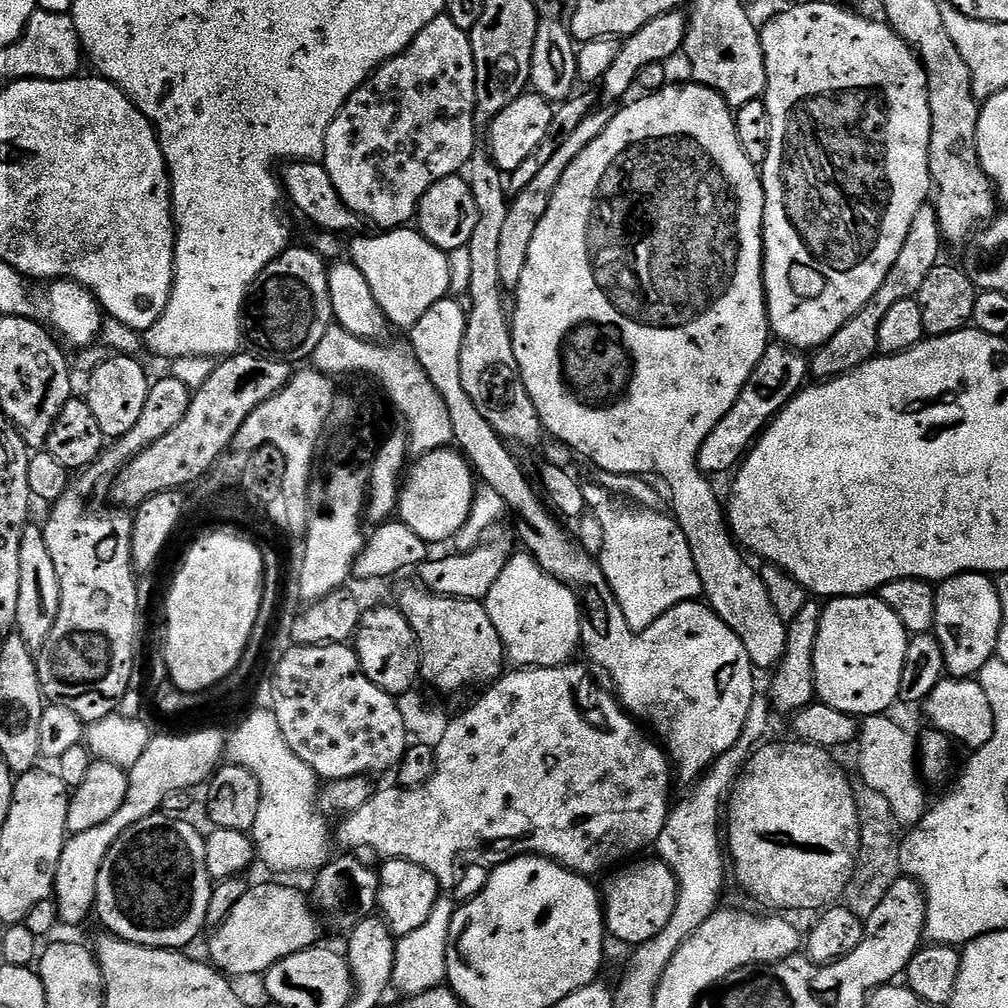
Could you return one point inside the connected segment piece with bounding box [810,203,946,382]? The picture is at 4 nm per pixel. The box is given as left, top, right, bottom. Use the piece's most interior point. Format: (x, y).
(857, 342)

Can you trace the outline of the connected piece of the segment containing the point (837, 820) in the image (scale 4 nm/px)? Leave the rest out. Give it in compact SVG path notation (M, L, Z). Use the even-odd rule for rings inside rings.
M789 738L789 740L784 740L781 744L768 744L769 742L764 742L759 745L749 755L748 761L744 764L743 768L740 770L739 776L736 777L736 783L732 785L732 791L726 800L726 848L730 853L730 864L736 867L736 876L740 879L740 884L757 900L760 904L765 904L765 909L775 910L777 913L788 910L823 910L829 906L835 905L837 901L843 897L846 886L850 882L850 878L856 873L856 857L860 855L860 823L858 822L858 806L856 805L856 792L852 784L848 781L848 776L844 773L844 768L835 760L833 753L826 748L820 748L817 744L805 744L803 740L797 740L795 738Z

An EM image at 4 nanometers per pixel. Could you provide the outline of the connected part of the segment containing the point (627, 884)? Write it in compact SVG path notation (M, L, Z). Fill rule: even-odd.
M637 859L632 862L637 864L629 863L624 866L629 868L621 867L616 870L621 872L613 871L607 877L609 880L605 882L604 888L602 884L602 907L607 935L629 946L644 944L650 938L654 938L666 926L666 922L670 922L670 914L674 914L676 905L674 874L663 860L651 859Z

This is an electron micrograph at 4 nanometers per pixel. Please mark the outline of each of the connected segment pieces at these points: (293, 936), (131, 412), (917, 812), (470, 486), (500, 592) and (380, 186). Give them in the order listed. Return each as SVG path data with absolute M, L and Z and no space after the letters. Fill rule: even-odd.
M255 884L207 937L209 961L229 978L263 974L282 958L321 943L322 921L309 897L288 884Z
M112 354L108 357L101 359L100 363L87 373L88 389L82 392L82 396L88 401L102 434L109 441L115 442L121 436L130 434L132 427L138 423L142 410L146 410L146 398L152 384L150 379L148 380L147 370L139 364L135 355Z
M881 714L878 716L863 717L862 723L858 728L858 745L860 744L860 776L863 787L870 790L878 790L896 815L896 823L900 826L911 826L917 824L924 813L930 807L930 799L924 793L925 785L922 783L922 773L918 767L918 740L914 735L911 736L902 725L896 720L891 720L891 715Z
M451 447L434 450L419 457L415 463L407 469L402 480L398 505L399 523L410 526L410 530L414 530L414 534L418 534L418 538L429 545L435 546L439 540L451 541L472 513L472 503L478 487L474 469L459 451Z
M527 551L508 557L498 582L490 586L490 594L482 602L502 638L504 655L520 668L553 668L567 664L581 647L580 603L565 584L558 582Z
M447 14L430 22L410 42L402 54L381 64L342 106L338 118L326 130L322 163L342 194L342 202L365 221L373 220L377 229L389 230L411 225L416 218L422 194L447 176L455 176L471 160L476 140L476 71L472 37Z

